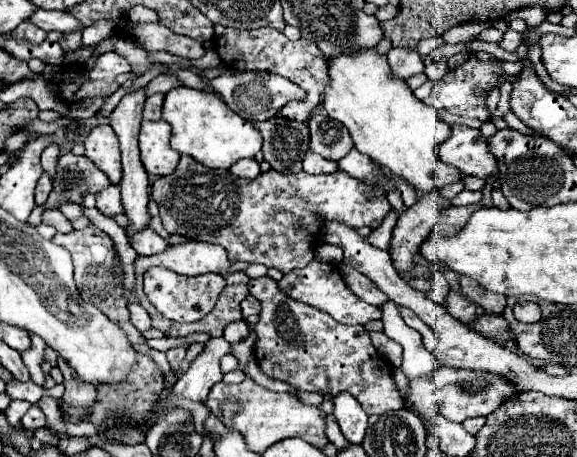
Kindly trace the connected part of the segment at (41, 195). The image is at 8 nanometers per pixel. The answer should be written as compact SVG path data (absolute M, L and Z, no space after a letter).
M44 173L44 175L40 177L40 181L38 181L38 185L36 185L36 193L34 193L36 205L42 205L42 203L48 199L50 191L52 191L52 181L50 181L50 177Z

